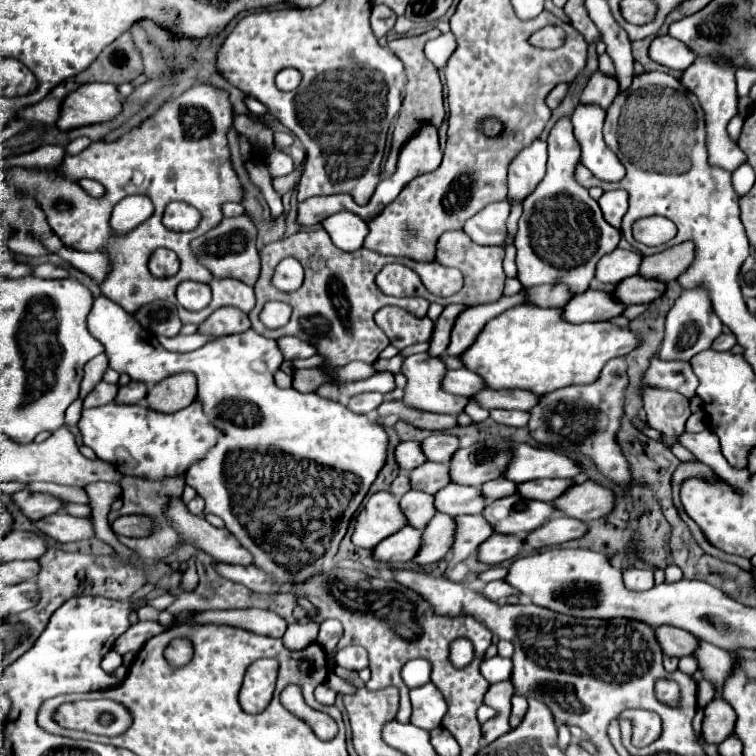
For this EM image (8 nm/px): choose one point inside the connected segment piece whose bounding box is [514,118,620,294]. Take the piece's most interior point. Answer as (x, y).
(562, 234)

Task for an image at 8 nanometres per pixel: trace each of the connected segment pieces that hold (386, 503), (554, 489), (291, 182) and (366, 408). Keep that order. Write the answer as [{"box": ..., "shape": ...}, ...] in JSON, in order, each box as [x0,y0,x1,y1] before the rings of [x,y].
[{"box":[352,492,408,548],"shape":[[[376,492],[370,496],[362,512],[356,514],[352,542],[360,548],[374,548],[406,524],[408,522],[398,498],[394,498],[390,492]]]},{"box":[518,478,576,502],"shape":[[[564,478],[564,480],[532,480],[532,482],[518,484],[518,492],[520,492],[520,496],[530,498],[530,500],[552,502],[574,484],[576,482],[572,478]]]},{"box":[272,162,304,196],"shape":[[[302,162],[292,174],[288,174],[288,176],[284,176],[284,178],[274,178],[274,180],[272,180],[274,190],[280,192],[280,196],[284,196],[286,192],[294,190],[296,184],[298,184],[298,180],[300,180],[300,176],[302,176],[302,170],[304,170],[304,162]]]},{"box":[348,394,384,414],"shape":[[[360,394],[360,396],[350,398],[348,408],[360,414],[368,414],[368,412],[374,412],[382,402],[384,402],[382,394]]]}]

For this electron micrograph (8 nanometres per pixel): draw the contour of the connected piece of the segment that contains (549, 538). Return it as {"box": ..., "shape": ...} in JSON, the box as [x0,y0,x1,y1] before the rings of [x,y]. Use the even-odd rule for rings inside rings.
{"box":[526,514,588,550],"shape":[[[554,514],[544,526],[540,526],[528,534],[526,546],[532,550],[540,550],[540,548],[576,540],[576,538],[584,536],[584,532],[588,532],[586,522],[570,518],[566,514]]]}

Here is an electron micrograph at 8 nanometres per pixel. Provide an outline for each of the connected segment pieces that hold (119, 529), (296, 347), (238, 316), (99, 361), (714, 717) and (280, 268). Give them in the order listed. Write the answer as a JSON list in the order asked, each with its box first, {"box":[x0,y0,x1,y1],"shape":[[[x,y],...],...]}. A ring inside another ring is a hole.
[{"box":[112,516,154,538],"shape":[[[120,516],[112,524],[112,532],[118,536],[130,538],[146,538],[154,532],[154,522],[142,516]]]},{"box":[278,336,316,360],"shape":[[[282,336],[278,340],[278,348],[284,356],[284,360],[294,360],[294,358],[310,358],[316,354],[316,348],[298,336]]]},{"box":[200,308,250,336],"shape":[[[218,308],[212,312],[202,324],[200,330],[202,334],[216,334],[216,336],[226,336],[226,334],[238,334],[250,328],[248,316],[236,308]]]},{"box":[80,354,108,398],"shape":[[[100,354],[100,356],[92,358],[92,360],[84,366],[86,376],[84,376],[84,380],[82,380],[80,398],[84,398],[84,396],[86,396],[86,392],[88,392],[88,390],[92,390],[92,388],[102,380],[102,374],[106,372],[106,368],[108,368],[108,358],[106,358],[106,354]]]},{"box":[702,696,736,744],"shape":[[[716,696],[704,708],[704,722],[702,722],[702,736],[708,744],[720,744],[728,734],[734,732],[736,712],[734,708],[722,698]]]},{"box":[272,258,304,292],"shape":[[[286,258],[286,260],[282,260],[282,262],[276,266],[272,284],[274,284],[276,288],[284,290],[284,292],[292,292],[292,290],[300,288],[302,278],[304,278],[302,266],[296,264],[294,258]]]}]

